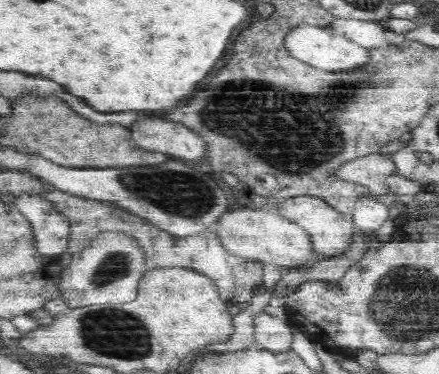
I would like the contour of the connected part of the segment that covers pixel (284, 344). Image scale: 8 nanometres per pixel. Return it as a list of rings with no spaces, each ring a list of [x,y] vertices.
[[[265,312],[258,313],[253,321],[254,345],[257,348],[268,348],[273,352],[291,348],[293,330],[288,321]]]

